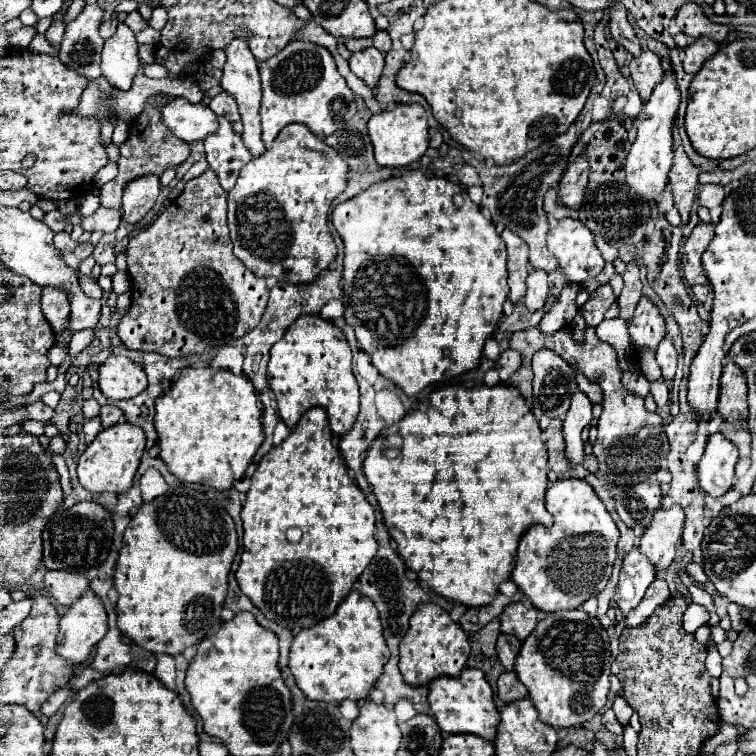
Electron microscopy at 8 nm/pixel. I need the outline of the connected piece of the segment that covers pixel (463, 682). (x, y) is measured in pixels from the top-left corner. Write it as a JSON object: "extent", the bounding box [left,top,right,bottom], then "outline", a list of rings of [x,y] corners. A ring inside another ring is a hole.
{"extent":[428,668,500,740],"outline":[[[466,668],[458,678],[448,678],[448,676],[434,678],[428,684],[428,704],[440,730],[448,734],[470,732],[470,734],[482,736],[484,740],[494,740],[500,714],[492,700],[492,688],[486,682],[486,676],[482,670]]]}

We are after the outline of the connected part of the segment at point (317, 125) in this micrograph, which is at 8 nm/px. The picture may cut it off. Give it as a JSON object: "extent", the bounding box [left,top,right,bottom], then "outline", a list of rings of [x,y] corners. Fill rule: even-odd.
{"extent":[258,40,356,148],"outline":[[[292,40],[274,58],[258,64],[258,68],[262,78],[262,140],[266,148],[270,148],[278,132],[292,122],[300,122],[318,138],[326,138],[356,114],[354,92],[338,72],[334,56],[324,46]]]}

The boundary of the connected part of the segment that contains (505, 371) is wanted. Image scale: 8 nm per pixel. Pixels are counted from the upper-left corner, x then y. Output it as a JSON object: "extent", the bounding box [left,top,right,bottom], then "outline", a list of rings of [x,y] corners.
{"extent":[496,348,520,382],"outline":[[[512,348],[504,350],[504,352],[500,354],[498,362],[496,362],[496,370],[498,370],[498,374],[500,374],[500,380],[506,382],[506,380],[518,370],[518,366],[520,366],[520,352],[516,352],[516,350],[512,350]]]}

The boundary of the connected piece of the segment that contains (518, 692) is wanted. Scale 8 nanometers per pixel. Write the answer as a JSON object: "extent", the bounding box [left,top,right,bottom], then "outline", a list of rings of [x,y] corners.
{"extent":[498,672,528,702],"outline":[[[502,672],[498,678],[498,698],[504,702],[514,702],[520,698],[526,698],[528,690],[518,680],[516,672]]]}

